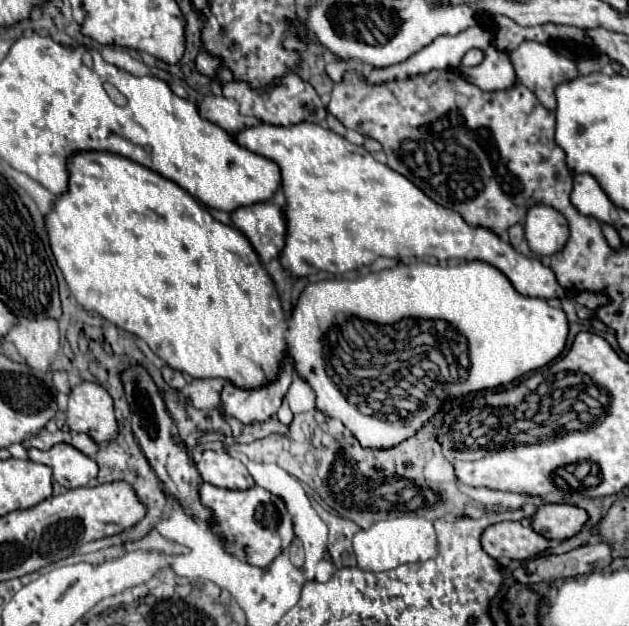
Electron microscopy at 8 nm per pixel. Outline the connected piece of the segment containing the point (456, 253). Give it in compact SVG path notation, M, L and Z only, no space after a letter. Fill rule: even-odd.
M301 122L295 126L271 126L257 124L247 126L237 132L235 142L243 148L273 160L281 170L281 192L285 196L283 214L287 218L287 246L279 256L281 266L291 278L305 278L309 274L327 270L333 274L343 274L347 270L357 270L369 266L379 256L435 256L439 260L459 258L459 260L481 260L499 268L515 286L517 292L525 296L539 298L567 298L567 292L557 284L551 268L543 266L537 258L525 258L509 242L503 242L497 234L485 228L467 226L467 222L453 210L447 210L427 198L411 180L391 170L389 166L377 162L363 146L347 142L343 136L335 134L313 122Z

